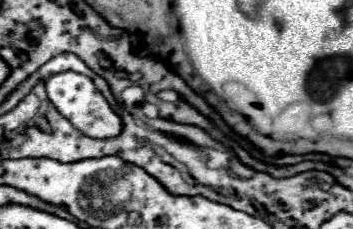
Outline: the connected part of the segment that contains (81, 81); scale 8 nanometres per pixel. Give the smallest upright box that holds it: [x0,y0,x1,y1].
[45,72,123,140]

